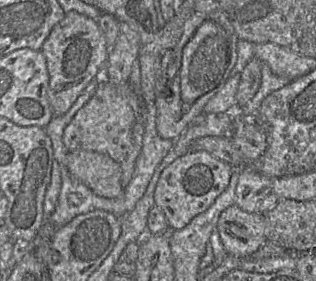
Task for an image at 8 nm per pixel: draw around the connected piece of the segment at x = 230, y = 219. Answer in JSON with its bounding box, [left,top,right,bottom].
[217,204,266,258]

